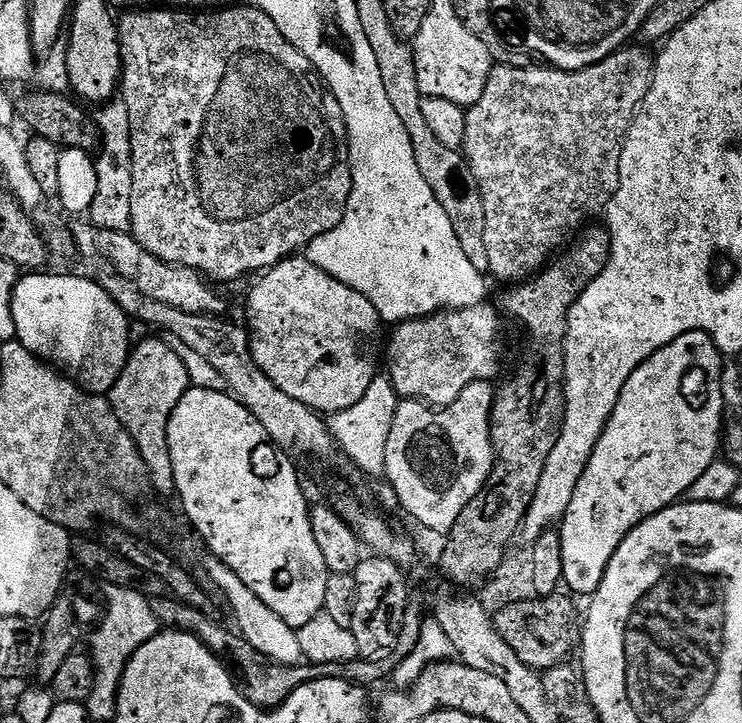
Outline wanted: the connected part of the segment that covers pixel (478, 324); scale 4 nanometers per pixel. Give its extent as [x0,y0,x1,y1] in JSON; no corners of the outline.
[386,302,504,410]

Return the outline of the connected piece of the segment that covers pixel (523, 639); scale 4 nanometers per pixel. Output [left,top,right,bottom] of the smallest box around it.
[492,594,582,670]

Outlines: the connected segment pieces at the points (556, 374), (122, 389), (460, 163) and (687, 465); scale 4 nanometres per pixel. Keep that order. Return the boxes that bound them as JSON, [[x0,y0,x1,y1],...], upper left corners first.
[[488,227,612,486],[110,339,190,462],[406,122,490,273],[558,332,725,597]]

